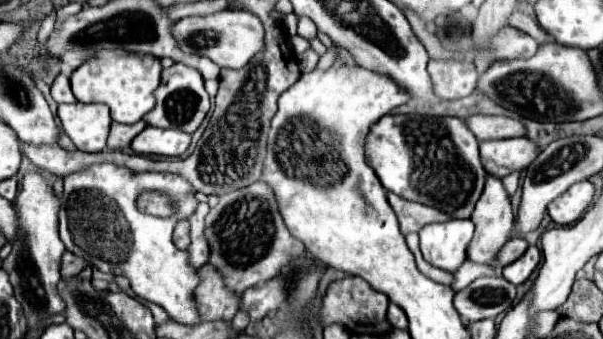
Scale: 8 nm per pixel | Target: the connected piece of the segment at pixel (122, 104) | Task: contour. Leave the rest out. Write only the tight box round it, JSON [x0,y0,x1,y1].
[71,49,161,123]

